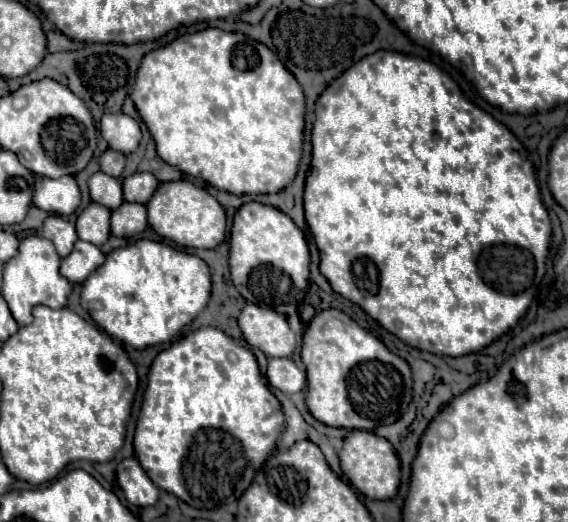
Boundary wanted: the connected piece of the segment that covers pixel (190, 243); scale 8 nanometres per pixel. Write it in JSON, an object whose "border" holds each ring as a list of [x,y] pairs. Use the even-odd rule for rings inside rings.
{"border":[[[168,181],[160,183],[152,199],[148,201],[148,223],[154,231],[164,237],[172,239],[182,247],[200,247],[212,249],[224,241],[226,235],[226,213],[224,207],[204,189],[188,183],[188,181]]]}

